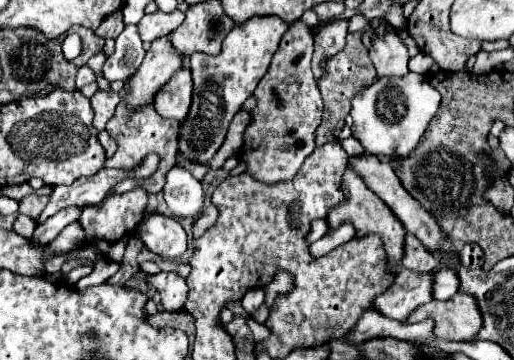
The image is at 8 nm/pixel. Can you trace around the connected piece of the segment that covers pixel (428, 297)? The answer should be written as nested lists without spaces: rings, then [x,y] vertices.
[[[399,268],[395,282],[387,292],[375,298],[375,308],[395,320],[407,320],[413,310],[433,300],[433,272],[417,274],[407,268]]]

